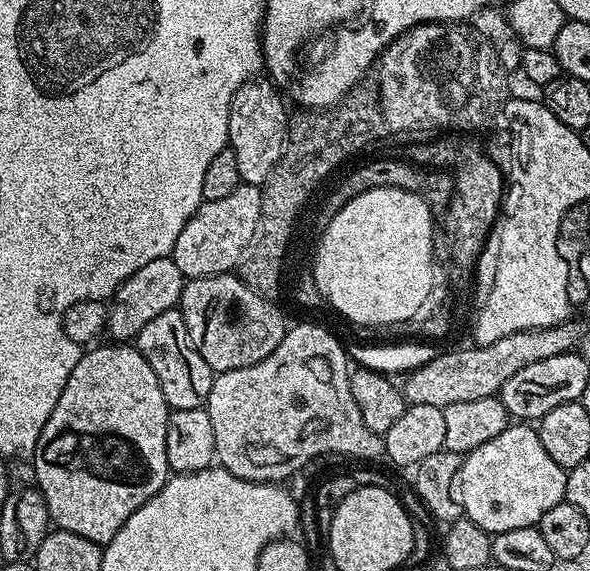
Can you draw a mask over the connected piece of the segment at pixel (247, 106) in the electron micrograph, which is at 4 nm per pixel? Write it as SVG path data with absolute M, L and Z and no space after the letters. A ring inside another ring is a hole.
M254 79L245 81L239 91L235 91L235 99L231 103L229 112L229 143L228 148L235 151L235 160L239 163L239 175L246 185L264 186L265 180L271 174L271 169L275 167L280 159L283 147L284 116L286 108L286 98L281 98L277 94L278 86L272 80Z

